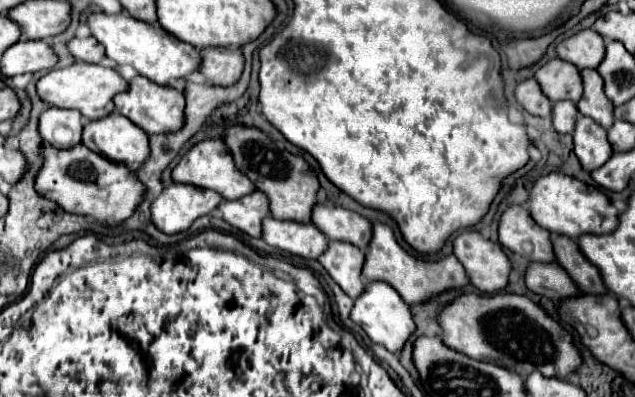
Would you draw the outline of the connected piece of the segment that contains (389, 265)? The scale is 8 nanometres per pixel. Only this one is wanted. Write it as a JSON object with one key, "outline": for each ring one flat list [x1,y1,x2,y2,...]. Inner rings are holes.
{"outline":[[373,224,373,238,371,244,365,252,365,266,363,266,363,280,365,284,369,282,387,282,389,286,393,286,399,296,409,304,409,306,417,306,417,304,425,304,431,298,453,290,453,288,463,288,469,284,469,278,465,274,463,264,455,258,455,256,447,256,439,262,425,262,419,260,415,256,411,256,409,252,405,252,397,240,393,230,387,224]]}

